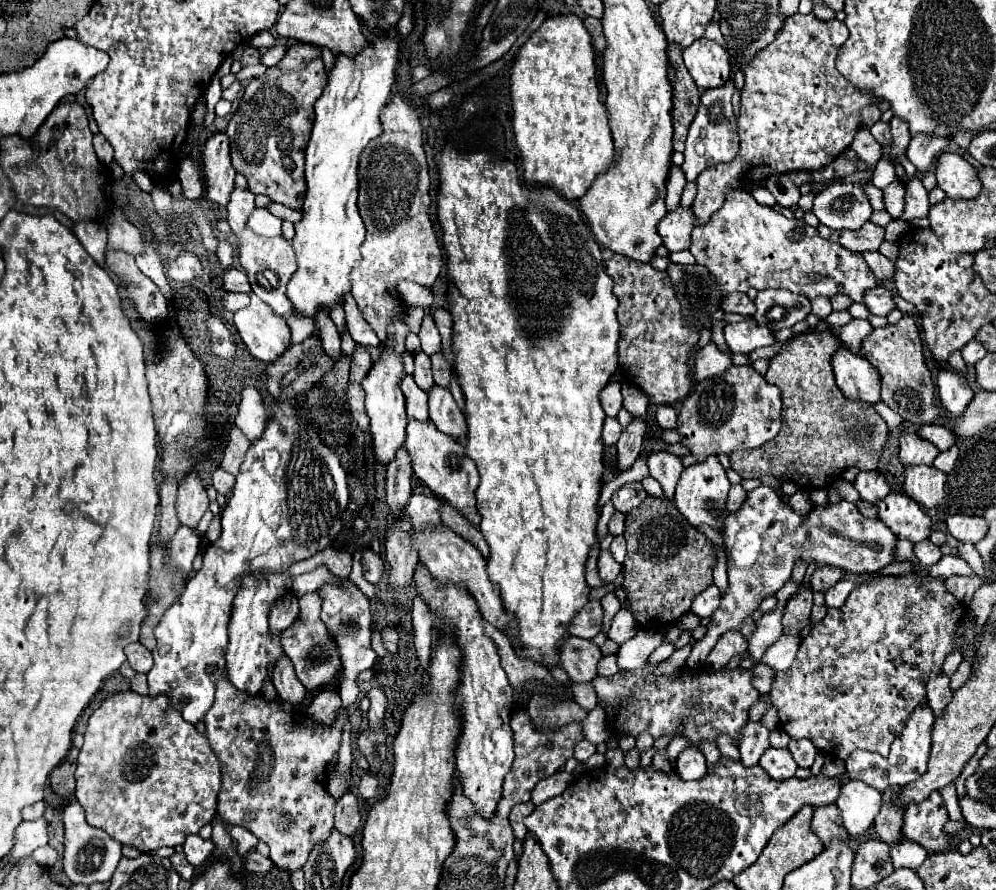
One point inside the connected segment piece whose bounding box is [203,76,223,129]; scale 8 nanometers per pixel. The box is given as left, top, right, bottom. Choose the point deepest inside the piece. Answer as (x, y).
(213, 93)

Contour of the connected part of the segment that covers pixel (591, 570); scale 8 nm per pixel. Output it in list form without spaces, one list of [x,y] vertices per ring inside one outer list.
[[[593,547],[591,557],[589,557],[589,565],[587,565],[587,583],[589,583],[591,587],[595,587],[595,589],[599,589],[599,587],[603,587],[603,585],[605,585],[605,583],[601,581],[599,573],[597,573],[597,565],[595,565],[597,555],[599,555],[599,549],[597,549],[597,547]]]

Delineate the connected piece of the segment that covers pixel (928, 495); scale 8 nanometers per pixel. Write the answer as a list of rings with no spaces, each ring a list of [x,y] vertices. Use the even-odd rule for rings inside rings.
[[[905,467],[905,491],[911,499],[919,505],[933,509],[943,503],[945,495],[945,473],[937,471],[935,467]]]

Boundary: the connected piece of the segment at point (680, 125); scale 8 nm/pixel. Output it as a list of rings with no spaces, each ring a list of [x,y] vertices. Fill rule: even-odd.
[[[679,43],[669,45],[667,55],[675,69],[675,79],[673,79],[673,127],[675,127],[673,147],[675,151],[685,149],[687,131],[699,107],[699,89],[693,83],[689,71],[685,71],[681,53],[683,53],[683,47]]]

